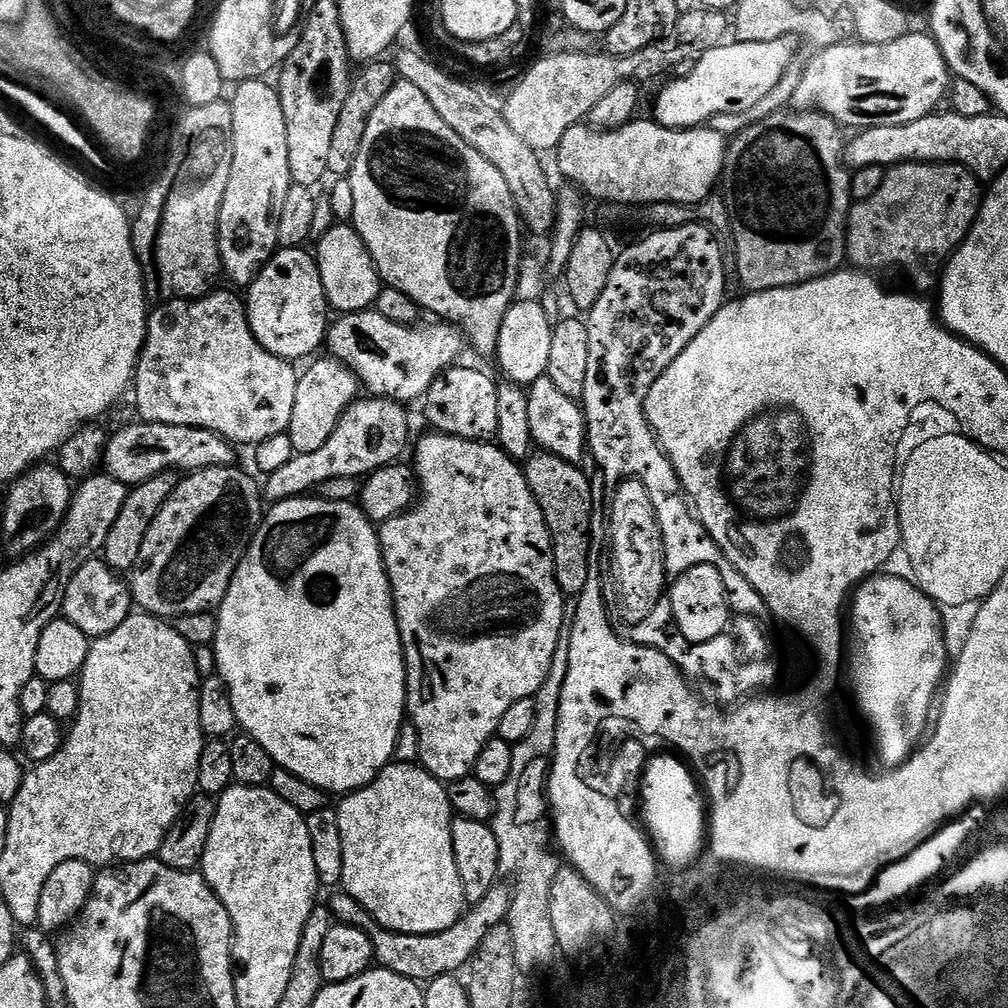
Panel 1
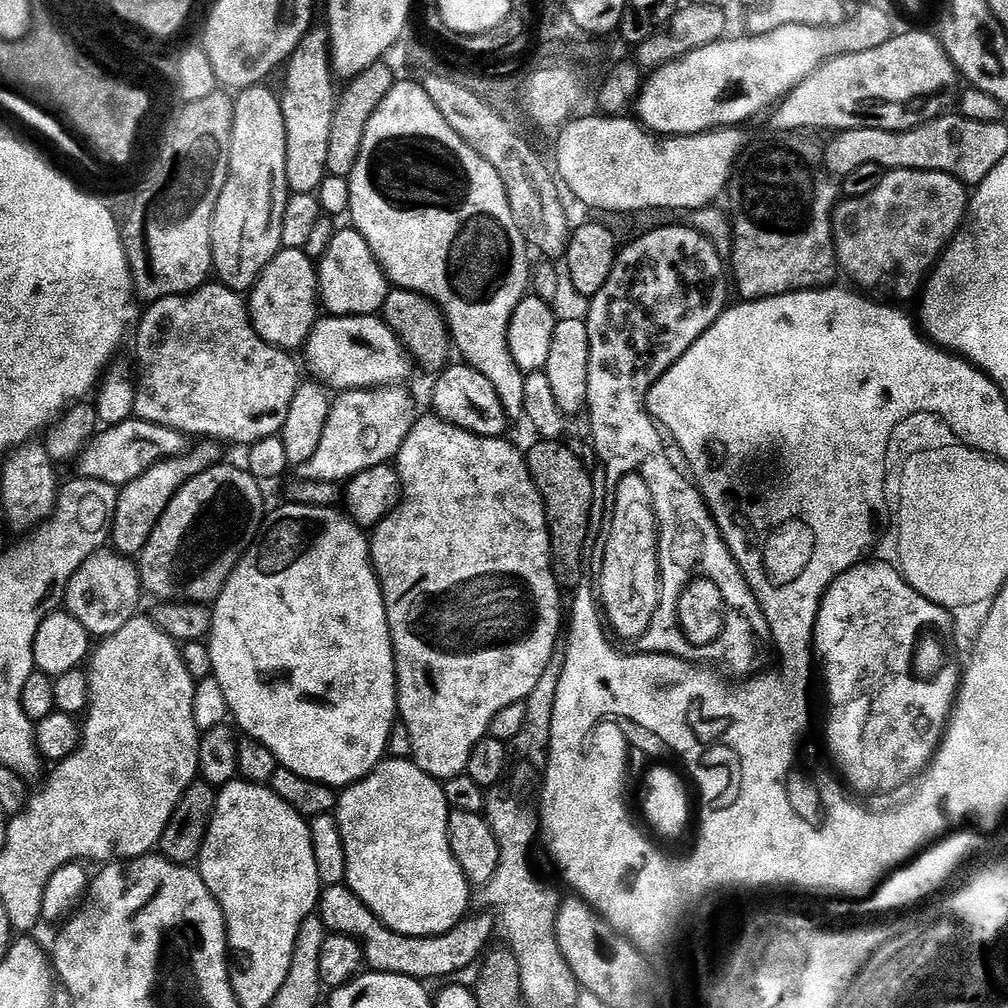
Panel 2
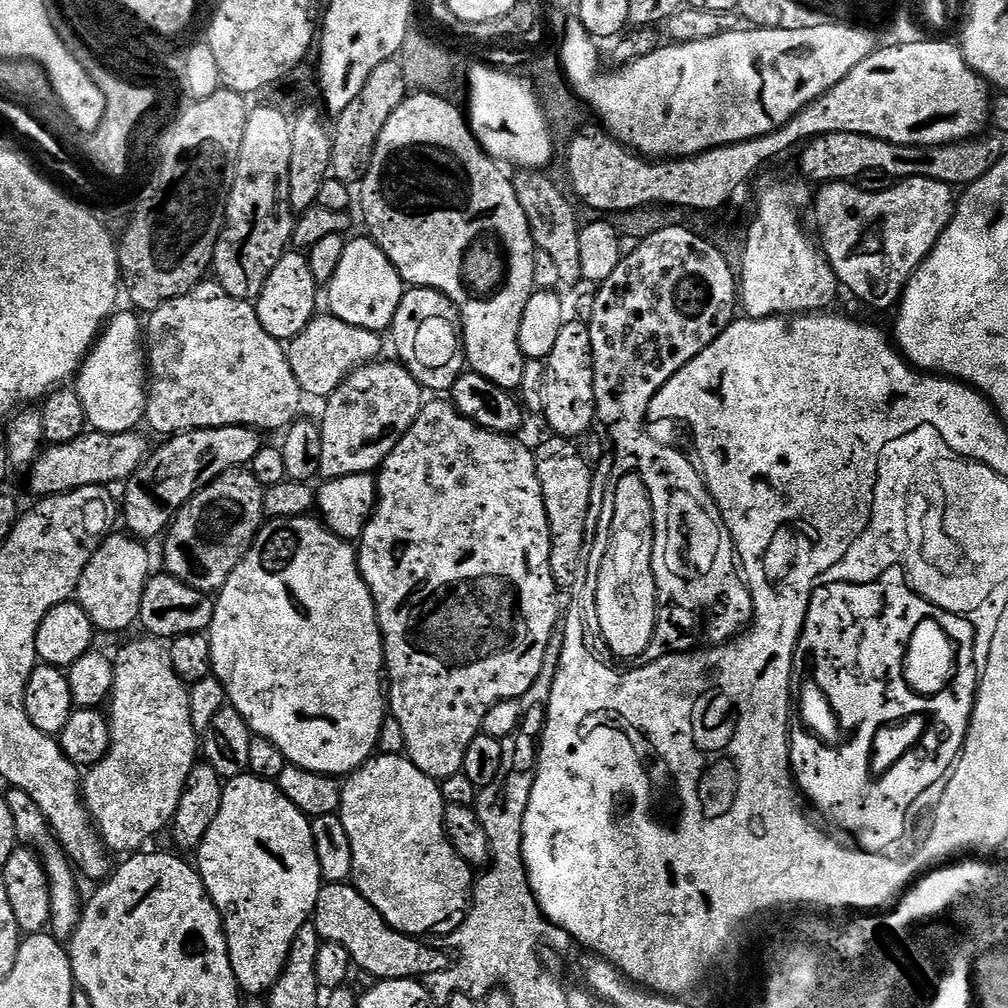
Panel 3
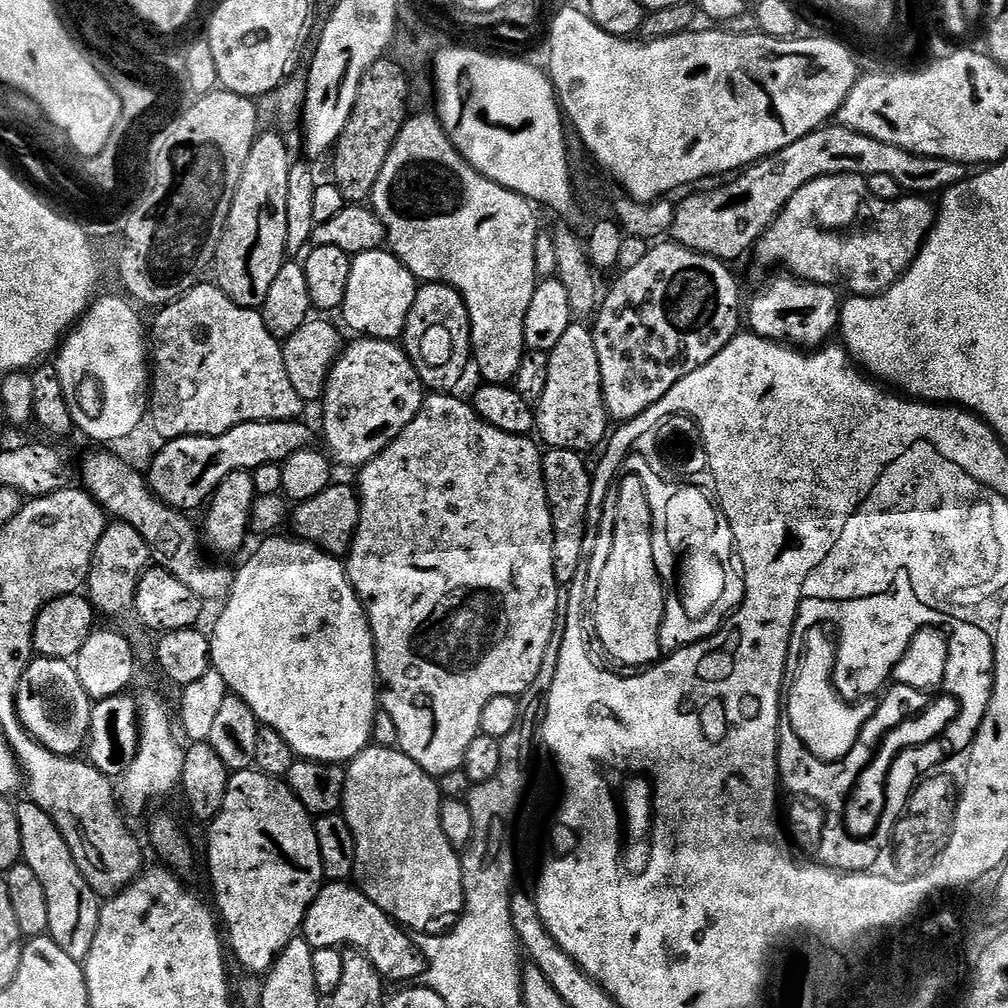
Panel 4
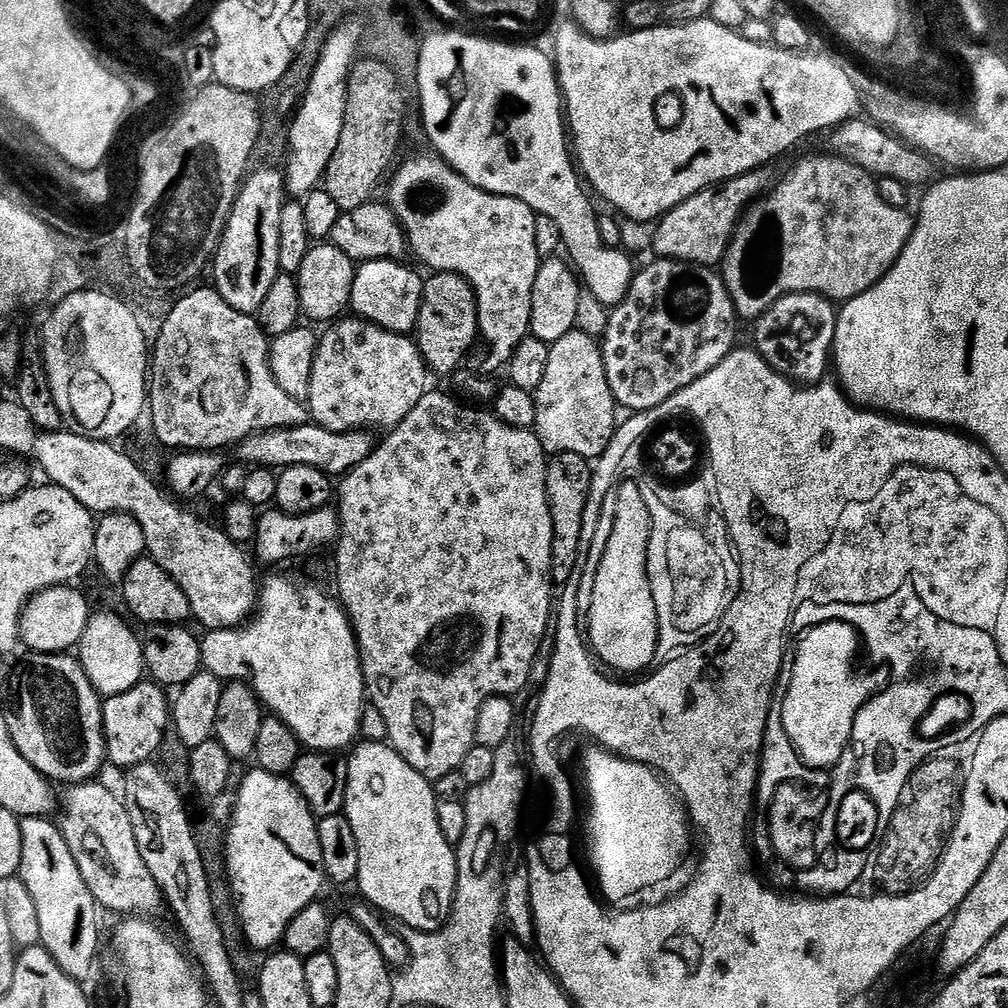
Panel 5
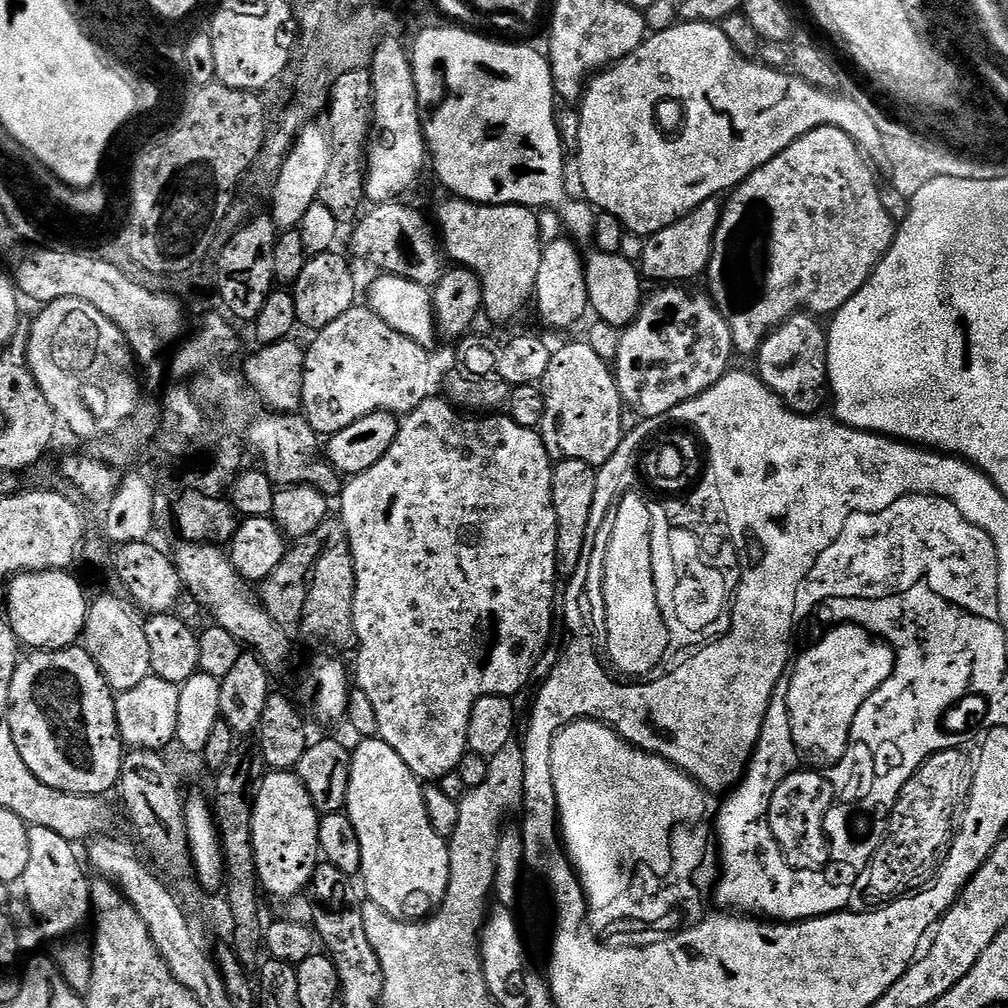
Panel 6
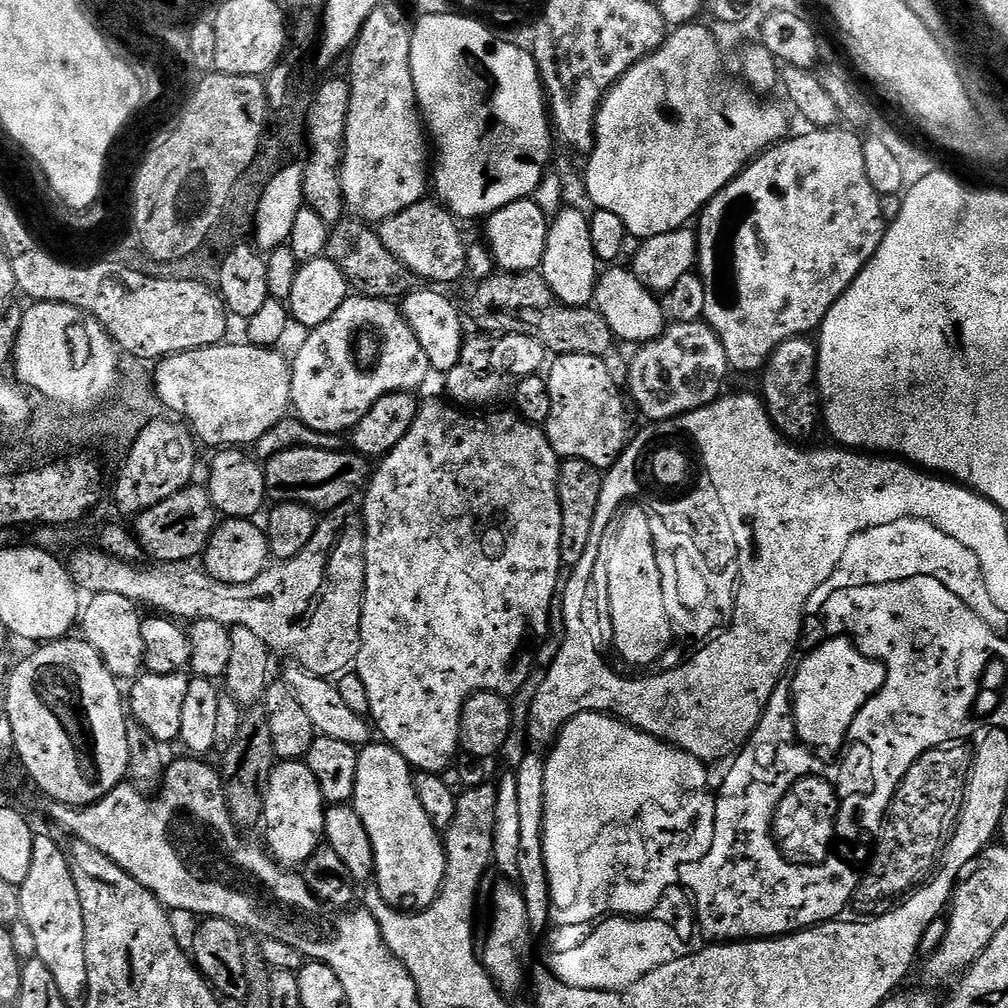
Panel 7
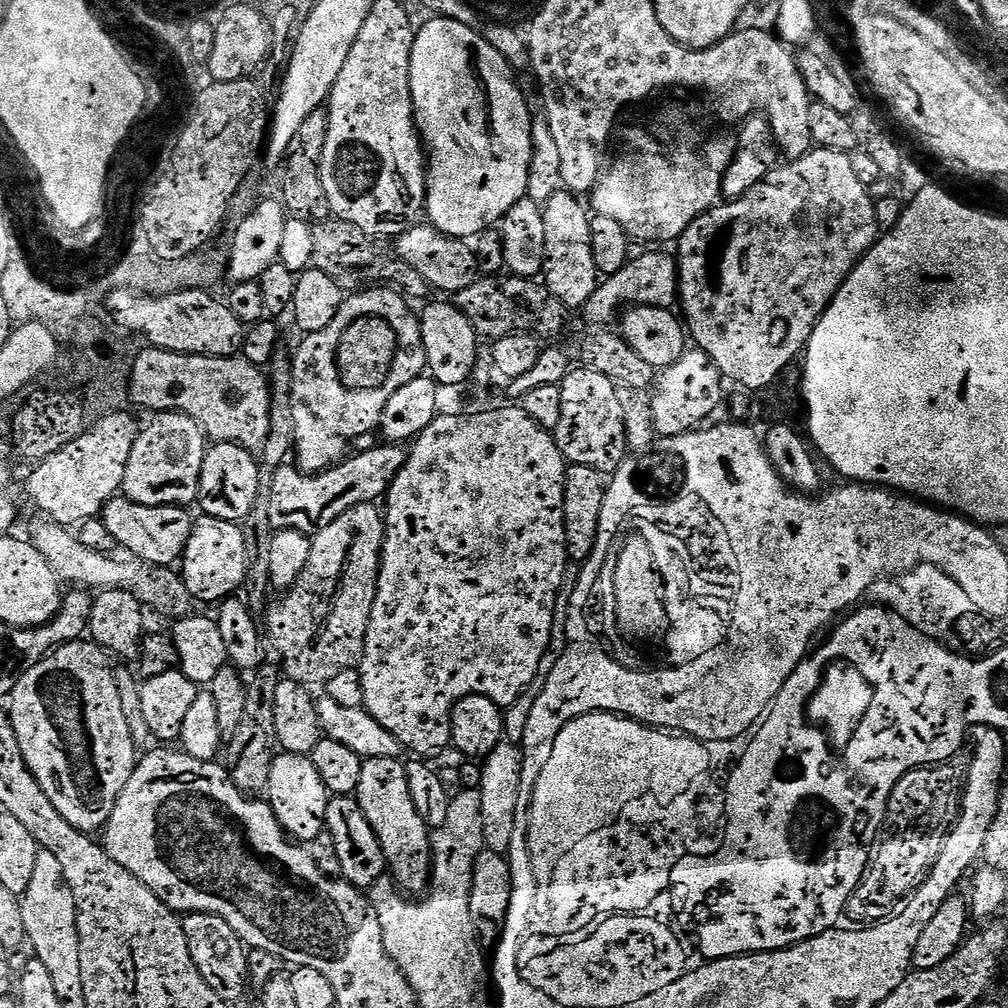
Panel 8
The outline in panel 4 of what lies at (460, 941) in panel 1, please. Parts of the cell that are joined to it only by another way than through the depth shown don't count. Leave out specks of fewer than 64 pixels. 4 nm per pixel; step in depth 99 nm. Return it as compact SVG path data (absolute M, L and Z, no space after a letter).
M328 882L321 887L304 919L302 935L314 950L345 948L364 953L388 982L416 982L426 971L424 955L415 939L383 910L374 906L374 902L370 902L370 898L366 898L359 887L348 882Z

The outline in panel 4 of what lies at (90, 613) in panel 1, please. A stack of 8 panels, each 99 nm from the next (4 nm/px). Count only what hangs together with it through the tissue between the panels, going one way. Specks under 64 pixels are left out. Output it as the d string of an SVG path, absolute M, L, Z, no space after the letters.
M109 523L94 550L94 558L88 571L86 596L91 600L93 609L104 616L131 613L136 607L138 582L148 567L150 567L150 557L142 534L138 534L138 530L128 524Z

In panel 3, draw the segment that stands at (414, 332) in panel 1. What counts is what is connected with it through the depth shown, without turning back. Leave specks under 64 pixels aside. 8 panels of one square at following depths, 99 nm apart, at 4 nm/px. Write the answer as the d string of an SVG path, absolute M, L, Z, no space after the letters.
M317 314L312 321L293 340L287 341L286 351L290 370L294 370L294 378L298 378L298 386L305 397L321 396L327 398L346 377L363 364L370 364L381 359L381 333L362 330L358 326L350 326L350 322L342 322L331 314Z

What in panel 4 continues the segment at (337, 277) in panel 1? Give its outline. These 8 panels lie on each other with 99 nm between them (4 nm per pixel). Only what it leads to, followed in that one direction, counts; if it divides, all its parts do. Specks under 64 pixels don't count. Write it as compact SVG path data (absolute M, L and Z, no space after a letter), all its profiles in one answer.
M375 248L352 257L350 282L346 282L346 298L342 315L343 327L357 337L370 340L399 341L410 318L418 291L416 275L390 250Z

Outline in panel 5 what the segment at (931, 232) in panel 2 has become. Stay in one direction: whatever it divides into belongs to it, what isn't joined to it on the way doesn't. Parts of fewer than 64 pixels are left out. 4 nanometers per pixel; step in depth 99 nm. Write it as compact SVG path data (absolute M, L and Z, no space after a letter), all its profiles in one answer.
M827 155L808 156L805 160L798 161L781 180L779 177L778 183L771 191L761 196L755 204L748 207L744 217L737 224L736 232L732 236L732 241L728 243L728 249L722 261L722 275L726 290L736 307L736 315L741 321L755 322L763 312L770 310L770 306L774 306L774 302L778 302L778 298L788 296L791 292L813 292L819 296L827 296L833 302L850 301L858 294L862 294L874 287L895 266L896 259L902 254L908 239L912 237L914 216L911 211L895 208L894 206L886 206L886 202L882 202L882 198L876 189L876 180L870 173L858 166L854 166L850 162L846 162L838 155Z

